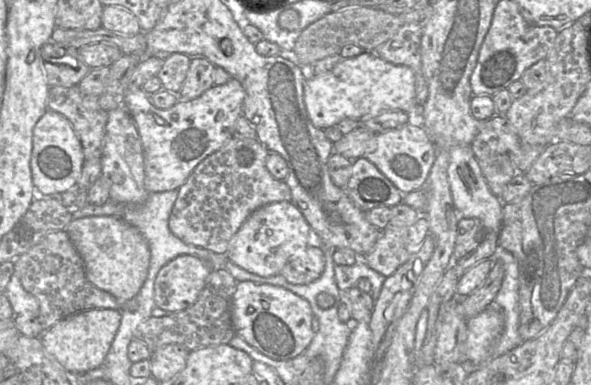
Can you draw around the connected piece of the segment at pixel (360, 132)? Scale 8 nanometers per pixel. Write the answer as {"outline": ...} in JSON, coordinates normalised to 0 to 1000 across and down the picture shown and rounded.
{"outline":[[[609,325],[580,351],[574,366],[563,371],[563,397],[577,400],[592,416],[616,408],[619,397],[631,395],[636,387],[638,348]]]}

